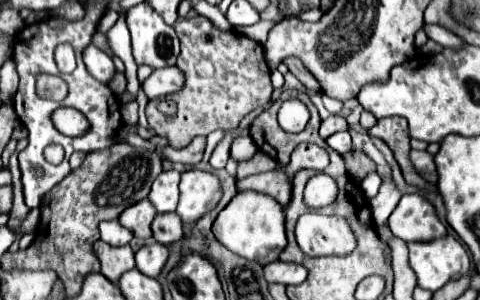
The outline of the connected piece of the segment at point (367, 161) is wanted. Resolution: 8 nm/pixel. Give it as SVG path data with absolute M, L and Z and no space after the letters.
M348 153L344 155L344 161L346 161L346 169L352 177L356 179L364 179L366 175L374 173L376 171L376 163L366 155L366 153Z

